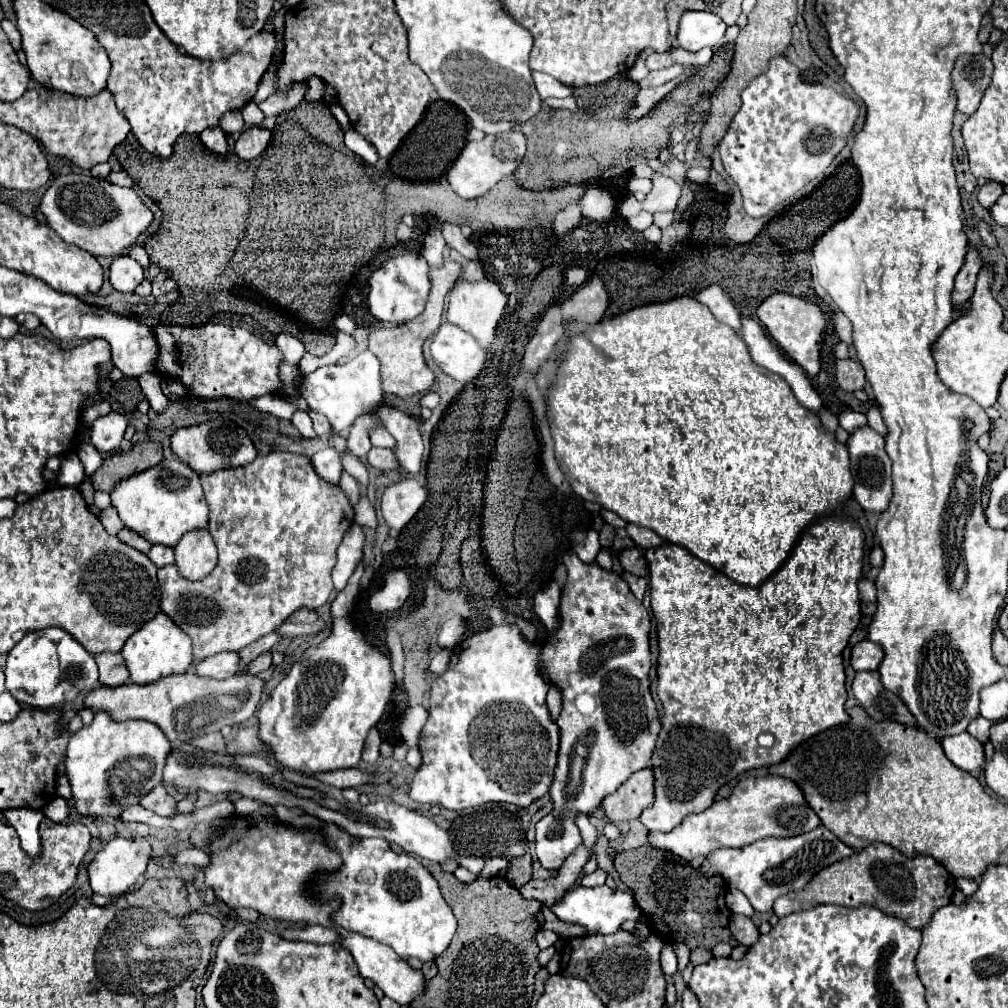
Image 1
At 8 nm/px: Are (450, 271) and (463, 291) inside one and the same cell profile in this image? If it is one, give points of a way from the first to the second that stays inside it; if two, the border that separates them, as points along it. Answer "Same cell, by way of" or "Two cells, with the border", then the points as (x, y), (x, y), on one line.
Two cells, with the border (445, 318), (448, 294), (450, 293), (451, 289), (453, 289), (453, 285), (455, 285), (455, 283), (457, 283), (457, 281), (461, 278)

